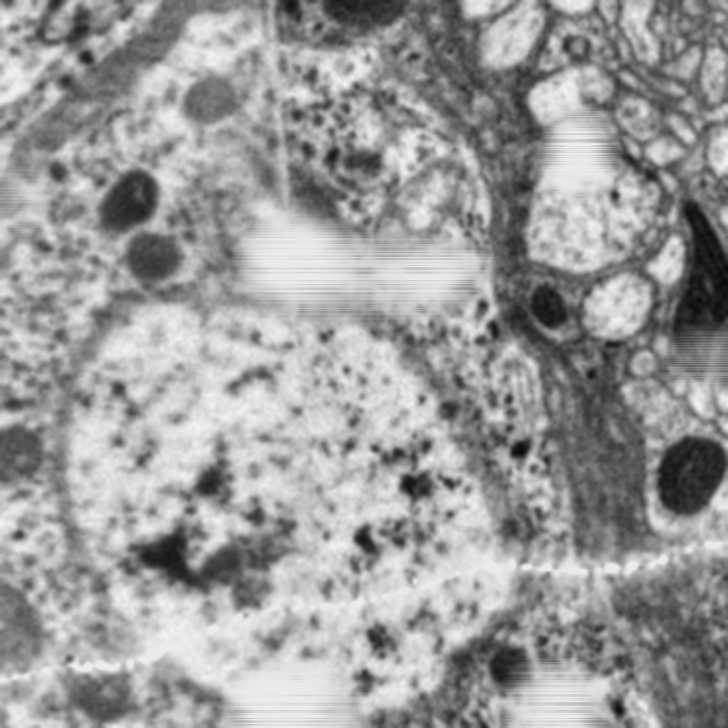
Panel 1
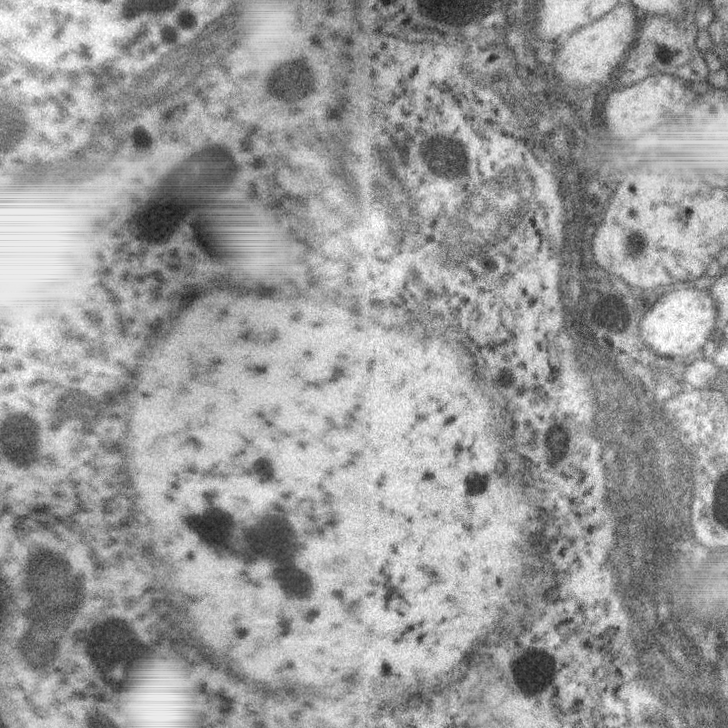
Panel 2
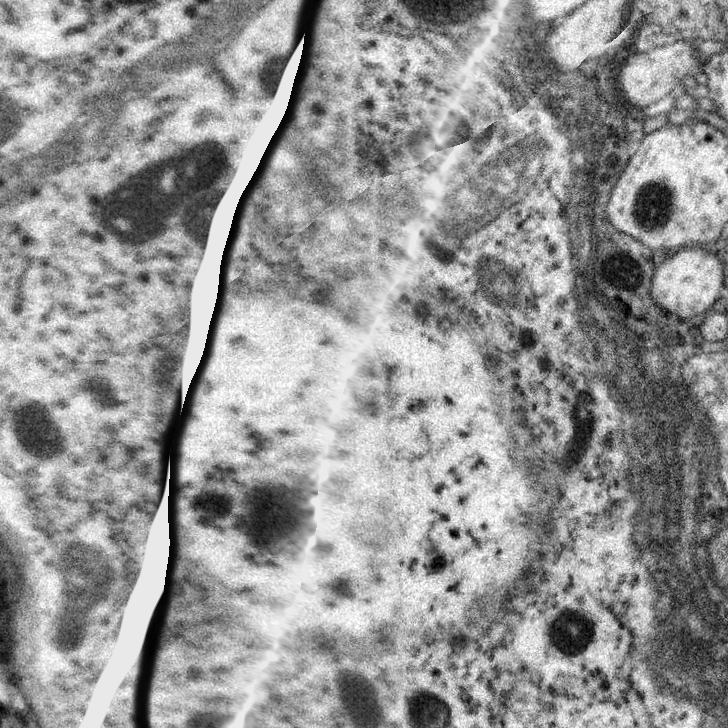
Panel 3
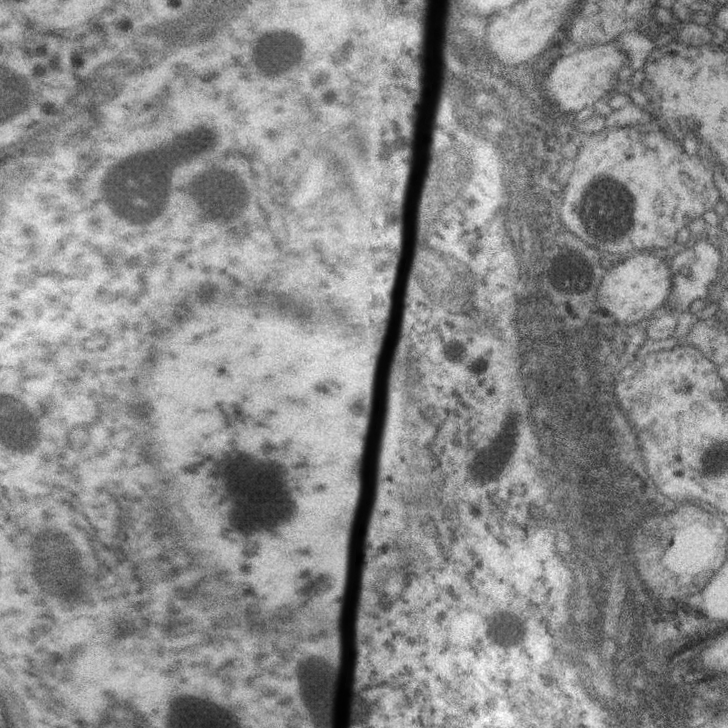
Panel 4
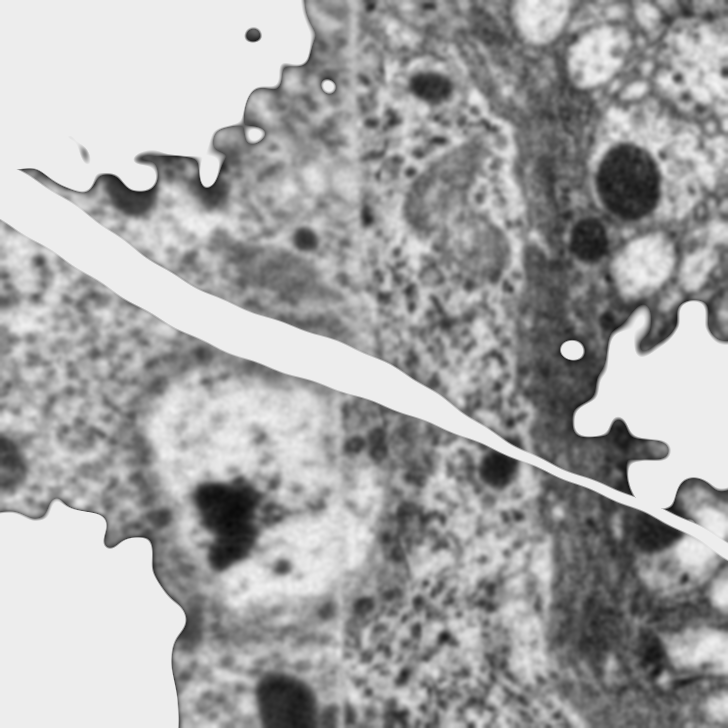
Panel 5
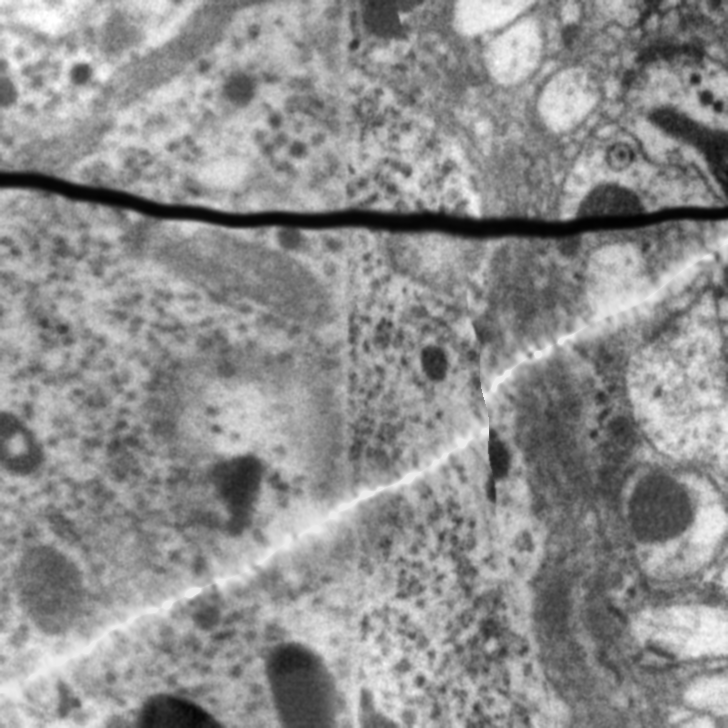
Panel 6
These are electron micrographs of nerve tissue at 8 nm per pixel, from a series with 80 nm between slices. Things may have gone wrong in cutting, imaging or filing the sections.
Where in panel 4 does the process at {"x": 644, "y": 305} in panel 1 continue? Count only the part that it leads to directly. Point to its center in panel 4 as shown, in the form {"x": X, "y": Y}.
{"x": 633, "y": 291}

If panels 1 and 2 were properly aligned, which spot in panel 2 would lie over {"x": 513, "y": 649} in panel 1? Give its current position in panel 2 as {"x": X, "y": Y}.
{"x": 538, "y": 654}

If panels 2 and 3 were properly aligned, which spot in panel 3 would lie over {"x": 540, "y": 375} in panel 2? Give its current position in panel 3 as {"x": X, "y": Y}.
{"x": 561, "y": 335}

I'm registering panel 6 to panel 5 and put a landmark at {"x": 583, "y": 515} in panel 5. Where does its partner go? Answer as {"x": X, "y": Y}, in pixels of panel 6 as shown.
{"x": 588, "y": 500}

